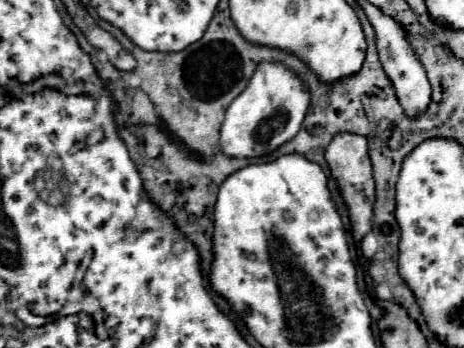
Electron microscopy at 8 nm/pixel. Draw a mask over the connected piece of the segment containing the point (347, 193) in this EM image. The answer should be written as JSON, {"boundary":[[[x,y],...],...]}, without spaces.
{"boundary":[[[351,133],[335,135],[325,149],[325,161],[329,163],[331,175],[335,177],[341,197],[345,199],[345,205],[349,209],[352,235],[356,241],[360,241],[372,229],[373,203],[375,203],[375,183],[367,153],[367,139],[363,135],[351,135]]]}

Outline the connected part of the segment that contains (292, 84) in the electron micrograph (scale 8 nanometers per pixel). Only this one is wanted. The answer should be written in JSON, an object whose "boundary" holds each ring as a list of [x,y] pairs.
{"boundary":[[[261,63],[259,71],[255,71],[255,75],[251,77],[251,83],[227,109],[219,137],[223,155],[237,159],[253,159],[273,153],[299,133],[307,107],[309,93],[285,65]]]}

